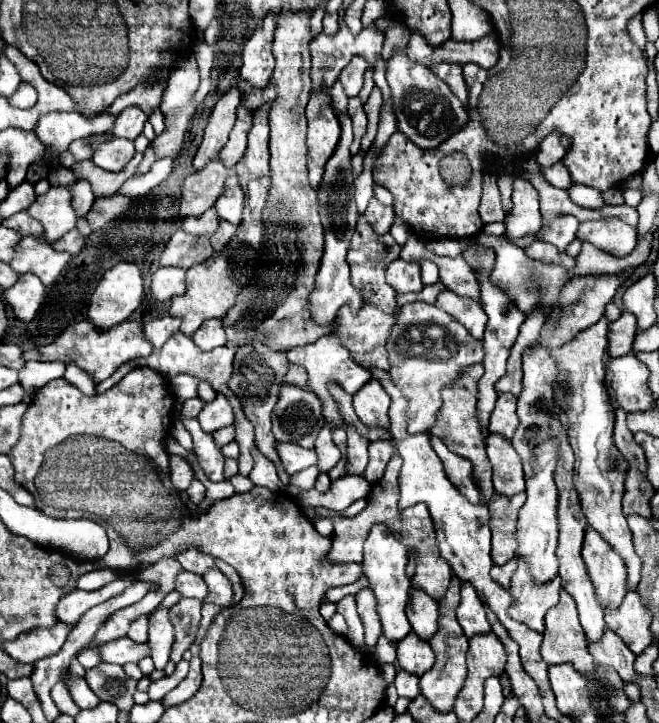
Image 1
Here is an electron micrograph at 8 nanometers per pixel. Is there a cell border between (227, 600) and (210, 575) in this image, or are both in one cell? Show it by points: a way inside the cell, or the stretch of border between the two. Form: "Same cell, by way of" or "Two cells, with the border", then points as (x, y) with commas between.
Same cell, by way of (222, 585)

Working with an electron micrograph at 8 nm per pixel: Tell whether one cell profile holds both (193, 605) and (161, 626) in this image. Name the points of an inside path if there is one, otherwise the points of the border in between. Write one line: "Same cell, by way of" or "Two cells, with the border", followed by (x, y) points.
Two cells, with the border (170, 609), (170, 619), (172, 619), (172, 623), (175, 627), (174, 644), (170, 653), (170, 659)

